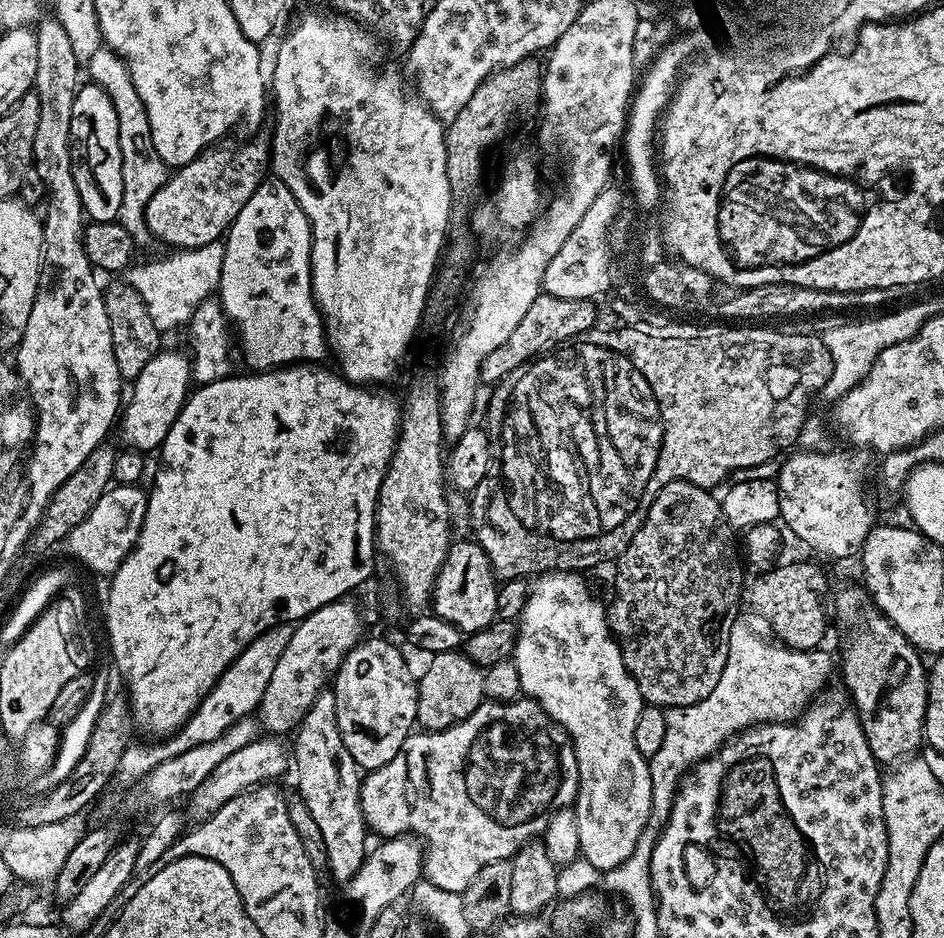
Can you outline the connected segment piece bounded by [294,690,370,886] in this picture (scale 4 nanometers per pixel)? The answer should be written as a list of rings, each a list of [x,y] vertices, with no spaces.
[[[323,690],[314,698],[309,712],[296,728],[294,738],[294,770],[296,766],[296,780],[300,783],[298,791],[322,834],[328,859],[327,871],[337,885],[344,886],[364,862],[370,831],[360,805],[362,769],[346,750],[346,742],[342,742],[332,690]]]

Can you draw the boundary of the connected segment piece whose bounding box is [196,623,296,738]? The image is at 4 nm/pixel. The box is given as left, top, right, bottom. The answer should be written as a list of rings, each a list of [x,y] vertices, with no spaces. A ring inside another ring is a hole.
[[[293,623],[272,625],[260,636],[256,636],[244,648],[243,654],[224,671],[218,682],[204,696],[203,702],[196,711],[196,723],[198,722],[198,728],[204,734],[203,737],[220,736],[236,721],[249,717],[257,711],[278,658],[292,639],[295,630]]]

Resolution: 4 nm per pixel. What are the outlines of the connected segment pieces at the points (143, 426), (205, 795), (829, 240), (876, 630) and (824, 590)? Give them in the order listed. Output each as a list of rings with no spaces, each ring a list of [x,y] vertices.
[[[161,350],[146,368],[138,374],[131,385],[132,397],[127,397],[118,420],[118,432],[129,449],[145,454],[155,453],[163,445],[166,434],[170,434],[170,426],[178,418],[178,414],[188,401],[190,389],[193,387],[192,362],[187,355],[180,352]]]
[[[260,736],[248,746],[243,746],[226,757],[223,762],[218,764],[212,774],[198,786],[188,798],[187,815],[194,818],[193,821],[199,822],[211,817],[228,801],[250,789],[263,785],[268,781],[282,775],[287,766],[290,766],[290,750],[283,743],[285,742],[278,736]]]
[[[746,162],[740,164],[734,174],[732,174],[732,186],[726,190],[722,198],[718,200],[718,244],[720,250],[730,264],[734,276],[738,270],[738,276],[752,276],[762,274],[762,270],[772,270],[772,268],[802,268],[810,266],[814,260],[820,260],[832,252],[838,252],[846,248],[856,232],[860,234],[860,226],[870,210],[884,208],[884,206],[894,206],[894,200],[884,198],[880,194],[864,192],[860,194],[854,186],[828,178],[822,174],[814,174],[808,170],[792,168],[790,164],[770,164],[770,162]]]
[[[863,587],[844,588],[837,596],[835,593],[834,620],[848,631],[844,636],[844,682],[870,742],[870,750],[881,765],[895,765],[911,757],[915,753],[912,751],[926,740],[924,719],[928,709],[928,672],[925,657],[877,610]]]
[[[796,560],[793,564],[777,563],[775,568],[768,569],[752,585],[749,583],[748,604],[761,616],[768,620],[768,624],[777,632],[779,643],[786,644],[790,648],[797,648],[803,652],[811,652],[819,649],[828,632],[828,620],[830,624],[830,592],[828,596],[828,576],[816,564],[808,560]]]

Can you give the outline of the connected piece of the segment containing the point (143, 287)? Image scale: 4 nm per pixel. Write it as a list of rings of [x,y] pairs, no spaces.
[[[219,240],[198,249],[181,249],[168,255],[160,260],[134,264],[122,276],[123,283],[134,287],[146,300],[148,310],[162,332],[187,325],[202,303],[211,299],[220,284],[225,248]]]

